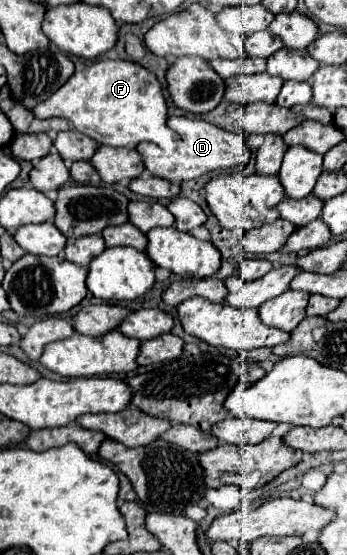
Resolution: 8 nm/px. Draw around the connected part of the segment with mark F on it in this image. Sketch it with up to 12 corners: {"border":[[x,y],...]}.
{"border":[[128,60],[74,72],[34,108],[98,144],[170,148],[162,84]]}

